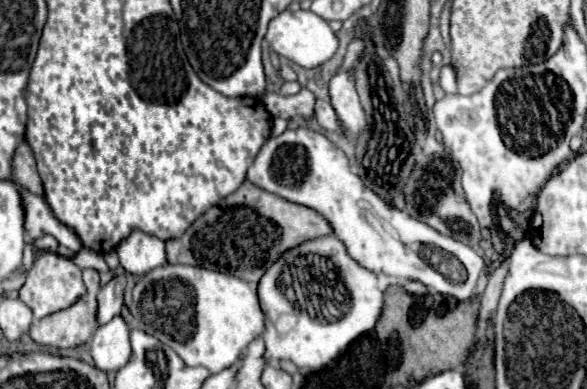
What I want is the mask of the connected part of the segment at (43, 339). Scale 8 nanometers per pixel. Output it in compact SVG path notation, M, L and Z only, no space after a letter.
M84 269L84 285L86 285L86 295L82 295L74 305L56 311L40 321L34 321L30 327L30 337L40 343L40 345L50 345L50 347L62 347L62 349L70 349L70 347L78 347L90 341L92 333L96 331L98 323L96 323L96 295L100 289L100 281L98 281L98 271L94 269Z

